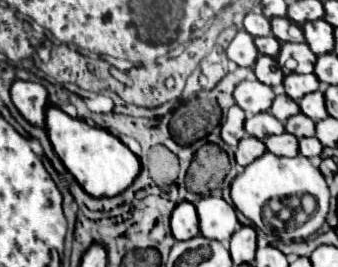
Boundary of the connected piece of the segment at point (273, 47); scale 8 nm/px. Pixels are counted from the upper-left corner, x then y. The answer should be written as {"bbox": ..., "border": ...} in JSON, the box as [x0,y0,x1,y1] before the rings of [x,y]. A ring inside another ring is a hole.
{"bbox":[254,35,280,57],"border":[[[268,35],[268,37],[256,37],[254,41],[256,41],[256,47],[258,47],[258,51],[260,51],[262,55],[274,57],[274,55],[278,53],[278,49],[280,49],[280,41],[278,41],[274,35]]]}

